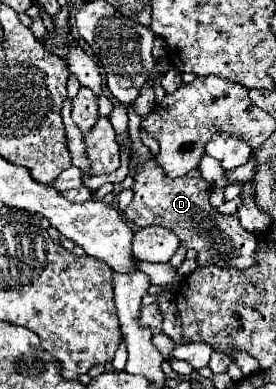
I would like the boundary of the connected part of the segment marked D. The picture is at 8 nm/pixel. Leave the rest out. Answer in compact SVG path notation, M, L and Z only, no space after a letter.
M155 159L145 161L139 169L135 169L133 183L133 201L129 203L125 215L137 227L159 225L173 231L181 245L189 249L197 249L197 263L203 265L219 265L219 267L239 267L247 269L255 261L257 237L241 227L237 215L221 215L215 207L209 205L209 189L211 185L201 177L201 171L189 171L179 179L169 179L163 169L155 163Z

